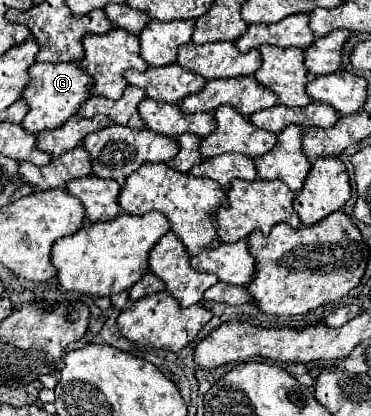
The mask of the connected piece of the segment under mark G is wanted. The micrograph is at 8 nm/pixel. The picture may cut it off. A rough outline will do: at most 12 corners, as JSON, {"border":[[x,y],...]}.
{"border":[[34,63],[22,99],[30,133],[56,129],[90,97],[78,63]]}

